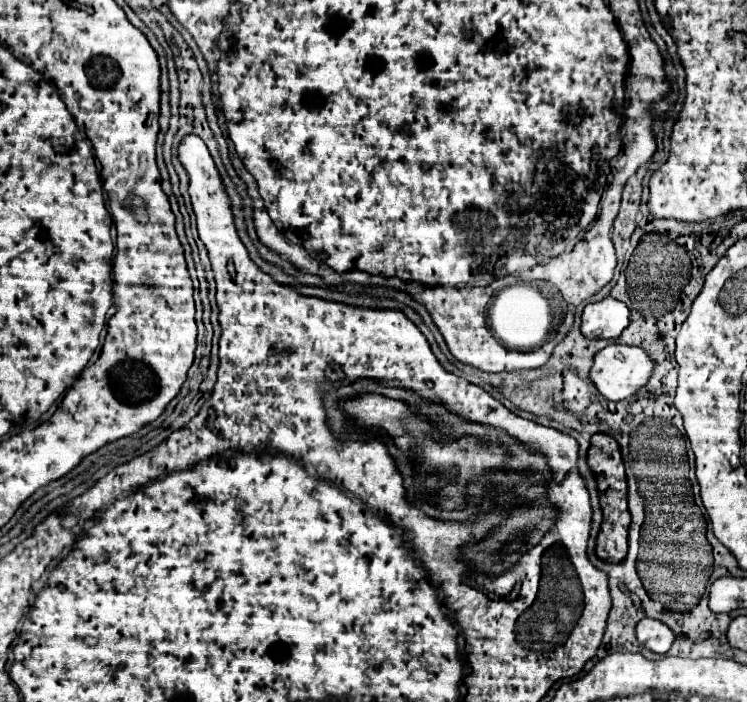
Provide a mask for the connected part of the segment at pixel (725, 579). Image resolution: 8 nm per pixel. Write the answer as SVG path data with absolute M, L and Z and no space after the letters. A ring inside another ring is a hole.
M722 576L710 586L710 610L712 612L730 612L730 576Z

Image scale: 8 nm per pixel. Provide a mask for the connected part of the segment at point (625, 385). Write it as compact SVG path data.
M610 344L594 356L594 366L590 370L590 380L594 382L596 390L606 400L618 402L618 400L624 400L624 398L630 398L632 394L636 394L636 390L640 390L648 382L652 370L654 370L654 362L650 360L650 356L642 348Z

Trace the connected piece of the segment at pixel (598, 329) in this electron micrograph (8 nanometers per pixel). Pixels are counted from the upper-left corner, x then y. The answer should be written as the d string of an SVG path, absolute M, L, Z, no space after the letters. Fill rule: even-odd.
M604 298L594 304L586 304L582 312L582 326L580 332L588 340L596 338L606 338L606 340L616 340L622 330L630 322L630 310L624 302L614 300L614 298Z

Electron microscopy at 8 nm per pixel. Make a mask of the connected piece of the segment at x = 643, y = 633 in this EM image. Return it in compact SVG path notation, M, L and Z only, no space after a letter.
M642 618L636 626L636 638L638 638L640 646L644 646L656 654L666 654L674 642L674 632L660 620Z

